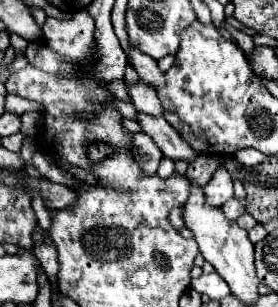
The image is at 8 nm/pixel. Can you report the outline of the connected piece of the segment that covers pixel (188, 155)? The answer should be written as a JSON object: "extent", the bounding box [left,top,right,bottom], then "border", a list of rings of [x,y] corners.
{"extent":[135,114,197,160],"border":[[[137,114],[135,120],[139,122],[141,130],[153,138],[153,142],[163,152],[163,156],[167,156],[171,160],[181,160],[181,158],[191,160],[197,156],[197,152],[193,152],[191,146],[187,146],[187,142],[183,142],[179,138],[179,134],[175,134],[175,130],[171,130],[171,126],[167,124],[167,120],[163,116]]]}

